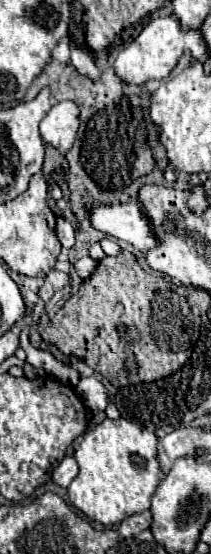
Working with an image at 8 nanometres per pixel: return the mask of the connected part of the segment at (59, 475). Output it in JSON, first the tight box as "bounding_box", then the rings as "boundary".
{"bounding_box":[52,457,78,487],"boundary":[[[66,457],[66,459],[54,469],[52,481],[58,483],[60,487],[68,487],[76,475],[78,475],[78,463],[74,461],[74,457]]]}

